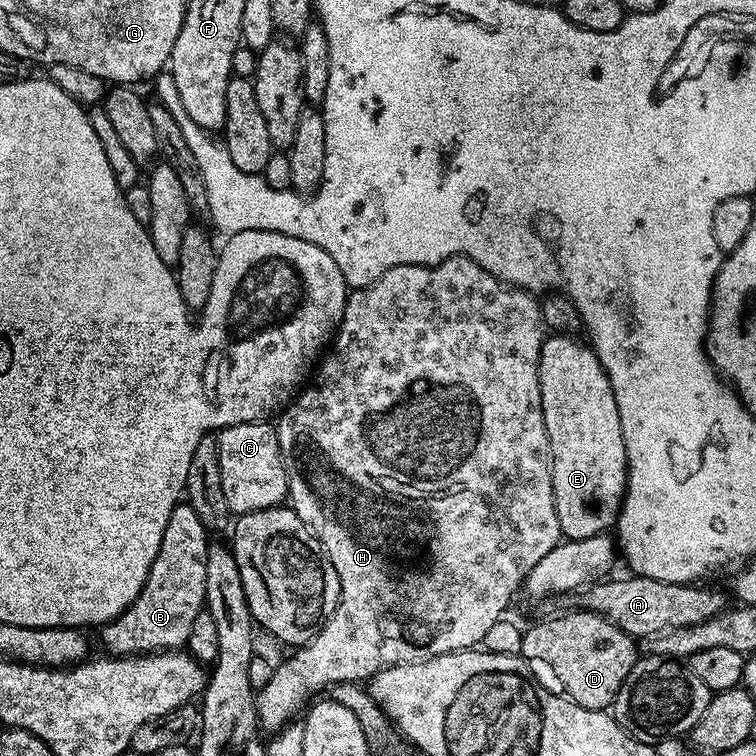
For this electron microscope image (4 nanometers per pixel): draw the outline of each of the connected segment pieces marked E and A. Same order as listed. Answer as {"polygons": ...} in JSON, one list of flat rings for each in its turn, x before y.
{"polygons":[[[548,334,544,337,540,348,540,393,560,531,567,539,576,540,607,533,615,525,624,502,624,489,628,487,630,465,608,375,587,343,579,344,568,336,571,335]],[[628,574,625,580,612,580,605,578,597,583,589,584,579,593,579,607,586,612,596,612,600,616,606,617,612,624,616,624,623,632,627,632,633,638,648,636,655,638,661,633,667,633,671,629,688,626,698,626,698,622,706,622,714,618,719,612,725,611,724,596,716,588,696,588,695,583,691,584,667,584,654,578]]]}

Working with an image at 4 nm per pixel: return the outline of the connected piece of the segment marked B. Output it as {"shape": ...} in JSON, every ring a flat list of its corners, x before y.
{"shape":[[181,502,170,514,150,574,134,602,123,614,99,629,105,653,116,658,147,654,157,650,180,650,190,638,194,618,205,611,206,554,210,533,194,510]]}

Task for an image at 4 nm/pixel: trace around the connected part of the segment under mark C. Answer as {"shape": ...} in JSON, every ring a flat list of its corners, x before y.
{"shape":[[271,423,230,424,226,428,219,429,216,449,218,466,222,470,222,494,226,494,229,513,257,512,263,508,283,505,288,500,288,468,284,464,285,453,280,450,276,430]]}

